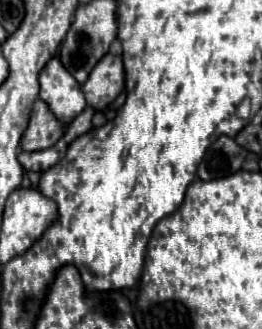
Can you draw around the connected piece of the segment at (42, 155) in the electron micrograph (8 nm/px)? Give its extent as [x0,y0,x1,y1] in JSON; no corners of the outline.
[19,130,73,172]

